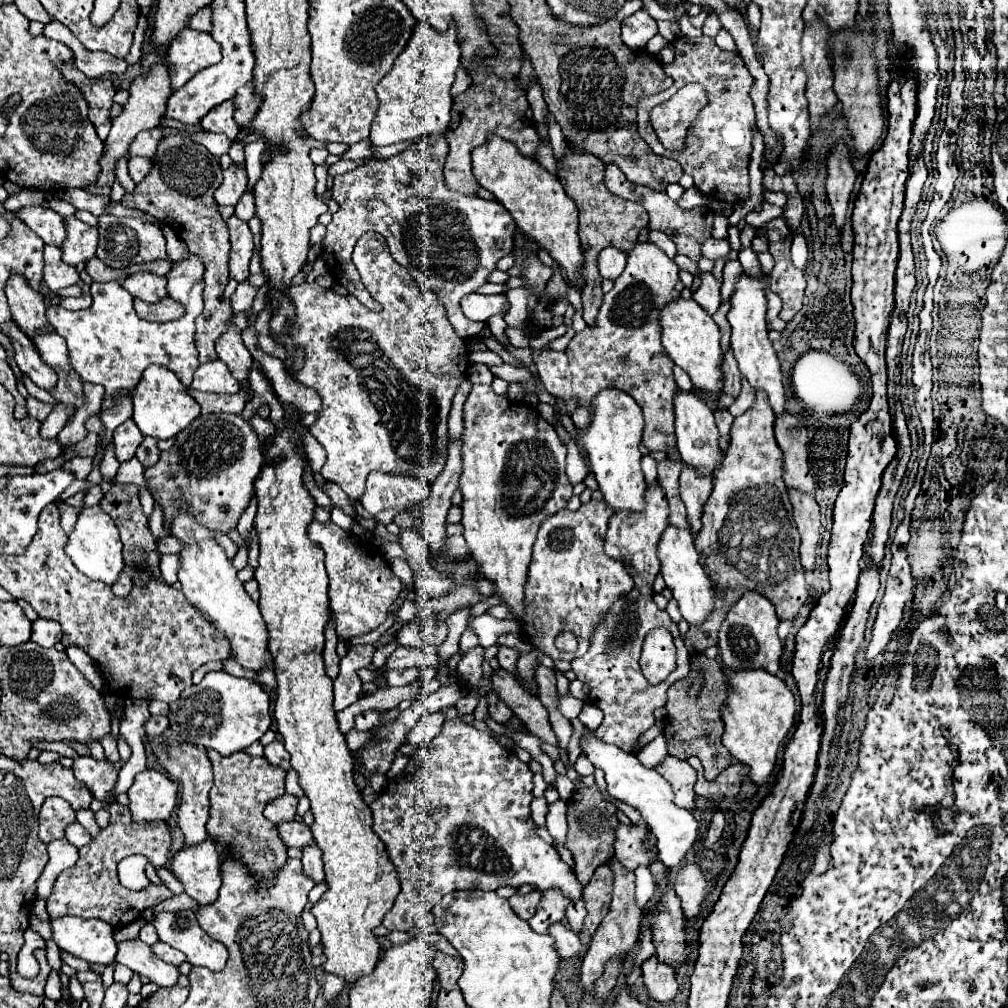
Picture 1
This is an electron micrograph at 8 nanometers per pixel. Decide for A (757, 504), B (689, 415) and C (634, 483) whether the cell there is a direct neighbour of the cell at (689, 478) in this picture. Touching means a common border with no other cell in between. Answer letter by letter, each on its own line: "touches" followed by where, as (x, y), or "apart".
A: touches (704, 504)
B: touches (696, 469)
C: apart

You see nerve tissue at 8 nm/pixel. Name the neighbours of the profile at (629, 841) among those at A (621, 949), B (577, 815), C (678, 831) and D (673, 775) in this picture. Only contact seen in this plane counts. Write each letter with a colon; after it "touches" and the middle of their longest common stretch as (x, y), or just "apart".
A: touches (622, 864)
B: touches (615, 840)
C: touches (648, 827)
D: apart

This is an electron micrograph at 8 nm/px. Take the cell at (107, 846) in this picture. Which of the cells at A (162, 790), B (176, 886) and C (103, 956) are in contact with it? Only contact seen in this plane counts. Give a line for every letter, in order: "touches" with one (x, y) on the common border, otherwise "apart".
A: touches (142, 821)
B: touches (169, 889)
C: touches (85, 918)

